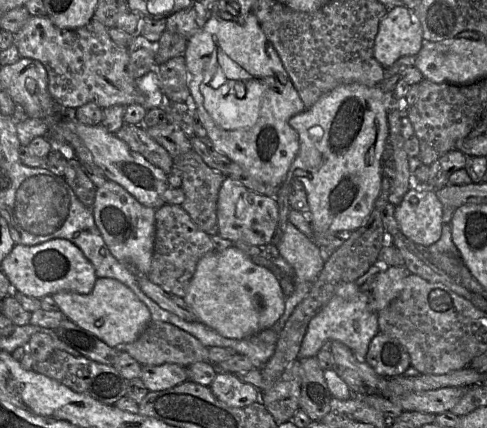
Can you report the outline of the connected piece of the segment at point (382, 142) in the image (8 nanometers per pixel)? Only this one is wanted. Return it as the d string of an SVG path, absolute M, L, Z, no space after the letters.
M344 84L322 96L310 109L289 119L289 125L299 135L299 151L291 163L284 183L290 184L291 179L295 178L304 185L314 236L333 236L339 232L355 231L369 217L381 192L381 157L388 140L389 94L380 86Z

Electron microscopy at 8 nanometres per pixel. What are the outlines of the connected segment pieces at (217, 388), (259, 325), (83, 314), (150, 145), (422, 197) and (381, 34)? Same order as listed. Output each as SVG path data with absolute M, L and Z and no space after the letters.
M218 372L210 384L213 395L230 407L244 407L260 401L261 392L231 373Z
M234 246L220 252L211 251L198 262L183 299L197 316L197 321L220 335L233 339L245 339L273 328L285 310L285 295L278 277L269 269L255 264L249 256Z
M97 278L93 290L87 295L61 291L51 297L65 318L91 332L110 347L122 348L134 342L152 321L149 309L135 293L112 278Z
M125 123L115 135L131 150L138 152L154 166L162 169L166 175L174 167L174 159L147 133L146 128L142 125Z
M428 184L413 185L395 206L394 215L401 233L418 247L427 248L441 237L442 203Z
M404 5L390 7L381 20L374 42L374 58L384 67L404 56L417 56L424 43L417 17Z

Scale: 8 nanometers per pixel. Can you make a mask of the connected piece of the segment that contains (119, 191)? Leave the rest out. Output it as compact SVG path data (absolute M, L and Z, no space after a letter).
M107 180L102 186L97 188L95 202L91 211L95 224L110 253L118 261L128 264L139 276L147 276L151 269L154 251L156 209L141 204L122 186L111 180Z

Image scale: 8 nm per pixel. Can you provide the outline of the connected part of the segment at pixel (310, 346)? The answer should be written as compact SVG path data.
M355 282L345 283L340 286L328 304L310 321L301 344L299 358L315 357L320 350L327 348L328 342L338 341L348 347L359 360L365 360L370 342L379 333L378 313L373 311L371 307L370 293L361 291Z

